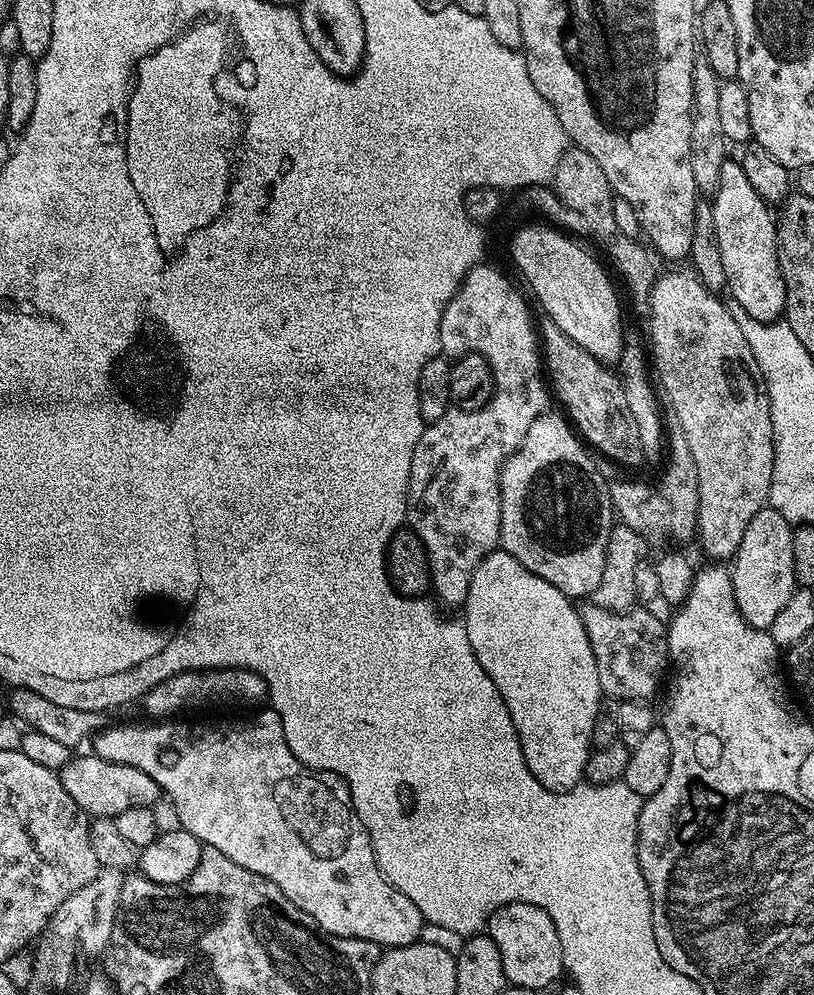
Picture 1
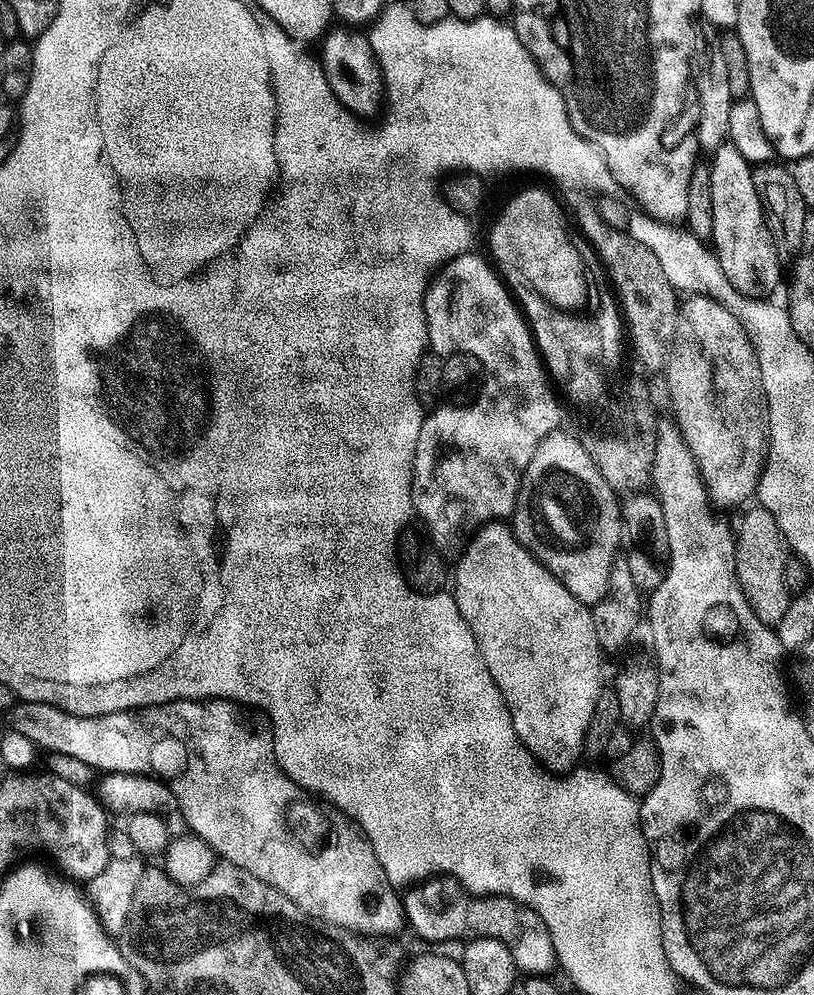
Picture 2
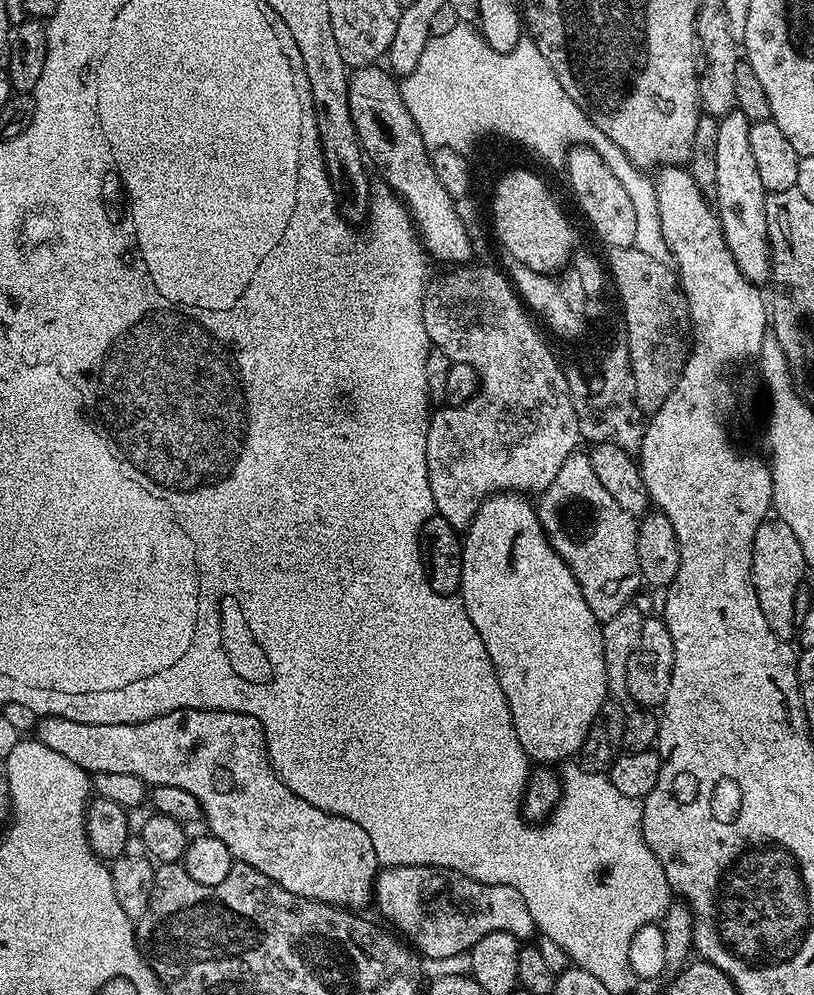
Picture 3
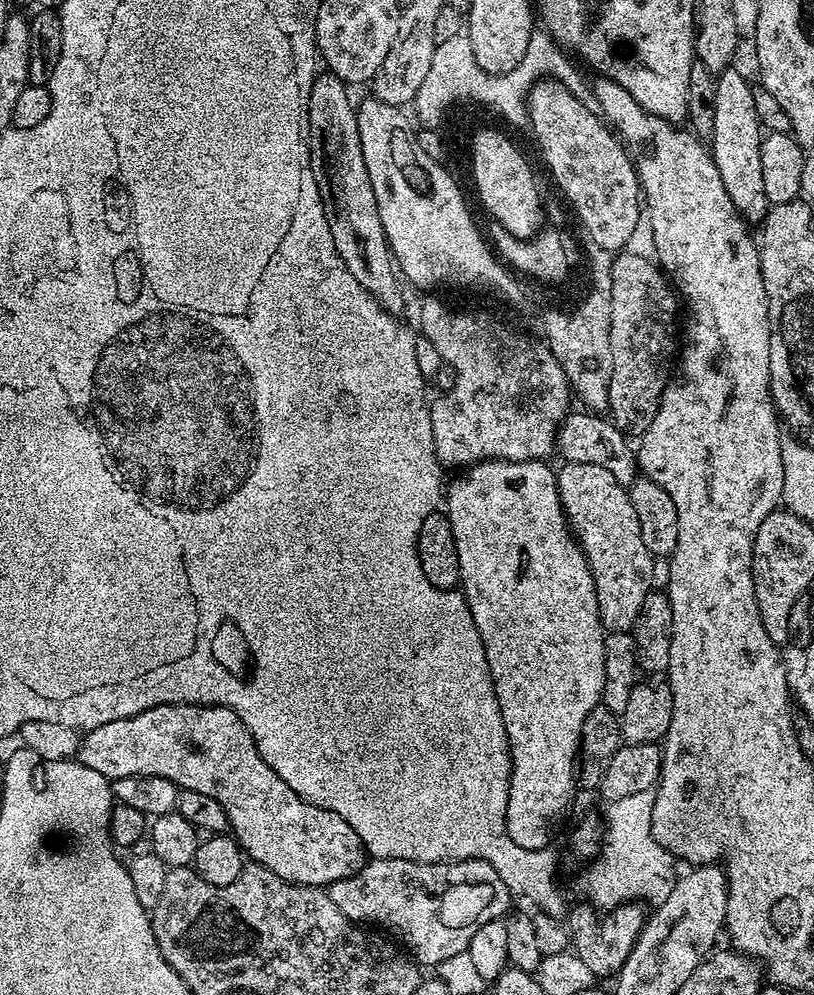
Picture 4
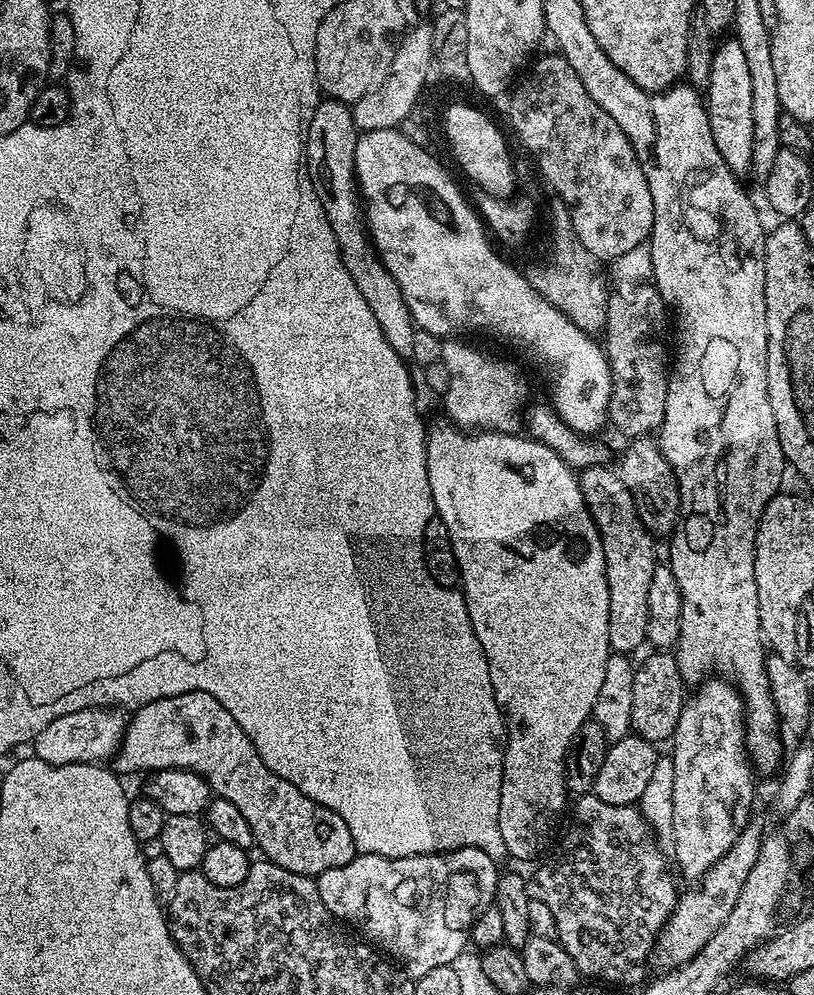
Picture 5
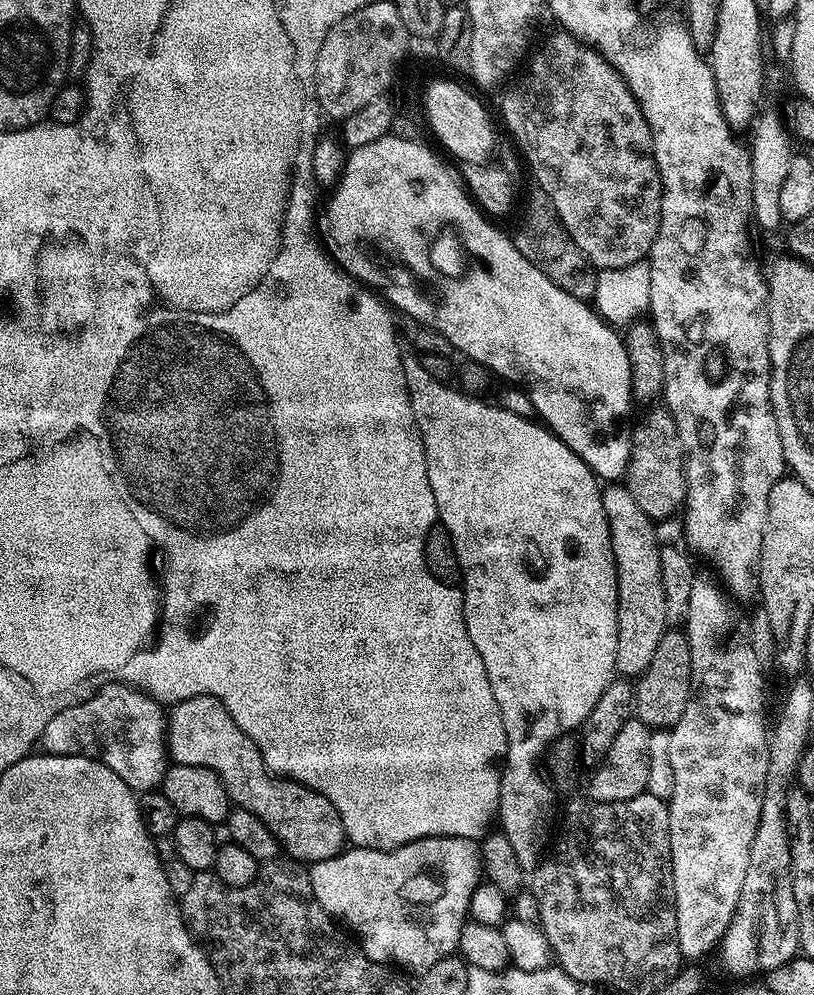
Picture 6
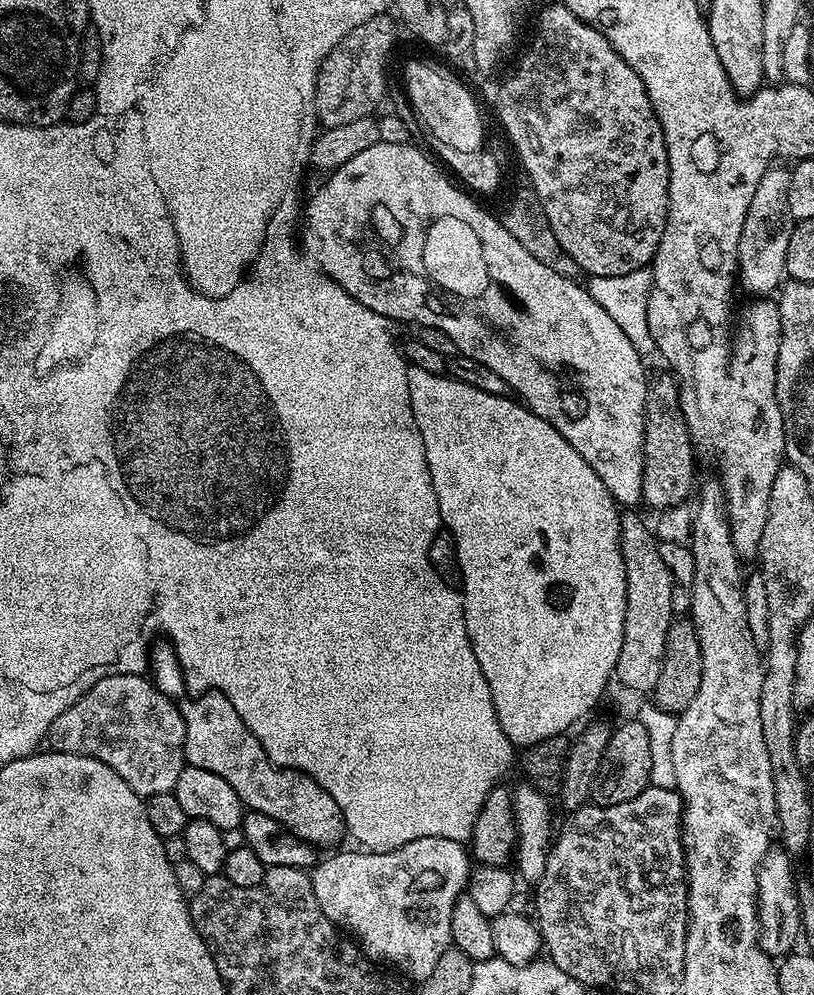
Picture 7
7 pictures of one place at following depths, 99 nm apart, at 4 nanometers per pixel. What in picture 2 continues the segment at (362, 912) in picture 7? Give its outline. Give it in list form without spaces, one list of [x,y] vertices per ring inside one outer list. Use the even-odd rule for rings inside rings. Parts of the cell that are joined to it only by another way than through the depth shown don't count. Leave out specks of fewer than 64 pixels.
[[[441,874],[405,891],[402,903],[407,923],[424,940],[456,940],[461,936],[461,941],[467,942],[494,938],[510,950],[517,969],[529,977],[543,977],[557,967],[554,942],[540,915],[509,896],[462,894],[459,880]]]

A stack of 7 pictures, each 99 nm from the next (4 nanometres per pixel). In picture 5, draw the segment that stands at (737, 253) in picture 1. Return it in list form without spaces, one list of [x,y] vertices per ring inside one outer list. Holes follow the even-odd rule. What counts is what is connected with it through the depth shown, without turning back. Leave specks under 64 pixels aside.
[[[728,38],[725,44],[717,43],[715,49],[714,66],[710,70],[710,82],[706,89],[706,107],[710,130],[714,134],[714,146],[718,146],[718,154],[722,154],[732,172],[748,174],[752,172],[754,150],[754,93],[750,86],[746,54],[735,38]]]

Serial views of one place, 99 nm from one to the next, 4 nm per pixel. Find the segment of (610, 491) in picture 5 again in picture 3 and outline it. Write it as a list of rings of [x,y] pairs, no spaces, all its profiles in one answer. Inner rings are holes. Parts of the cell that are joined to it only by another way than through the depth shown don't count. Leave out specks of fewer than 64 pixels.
[[[573,454],[565,458],[560,467],[563,472],[570,472],[570,482],[558,482],[550,486],[570,488],[574,496],[582,496],[590,500],[598,512],[594,540],[586,540],[586,544],[572,544],[570,540],[562,540],[562,546],[556,551],[566,562],[582,590],[582,598],[586,598],[586,606],[595,614],[596,619],[603,622],[618,614],[618,610],[633,599],[636,587],[641,587],[642,577],[636,558],[636,525],[637,521],[618,506],[610,496],[609,491],[602,486],[598,475],[594,472],[589,457]]]

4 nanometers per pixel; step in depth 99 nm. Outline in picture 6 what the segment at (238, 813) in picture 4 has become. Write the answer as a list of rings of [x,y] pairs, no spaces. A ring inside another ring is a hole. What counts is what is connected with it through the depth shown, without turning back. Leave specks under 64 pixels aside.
[[[193,694],[185,700],[175,701],[166,716],[166,752],[177,764],[186,766],[202,766],[213,768],[226,786],[229,801],[235,807],[250,810],[265,826],[272,831],[277,845],[284,848],[291,859],[311,866],[322,862],[326,858],[339,856],[346,848],[344,834],[344,819],[338,814],[334,804],[326,796],[314,788],[307,788],[299,780],[289,780],[280,774],[273,774],[269,765],[264,762],[264,755],[258,750],[254,740],[240,729],[234,722],[231,711],[225,706],[224,701],[214,694]]]

